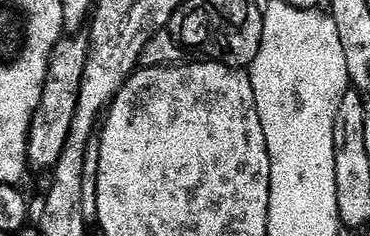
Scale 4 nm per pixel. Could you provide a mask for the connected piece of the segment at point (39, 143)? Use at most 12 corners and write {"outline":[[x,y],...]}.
{"outline":[[85,36],[50,53],[30,124],[31,170],[53,170],[68,143],[90,54]]}

